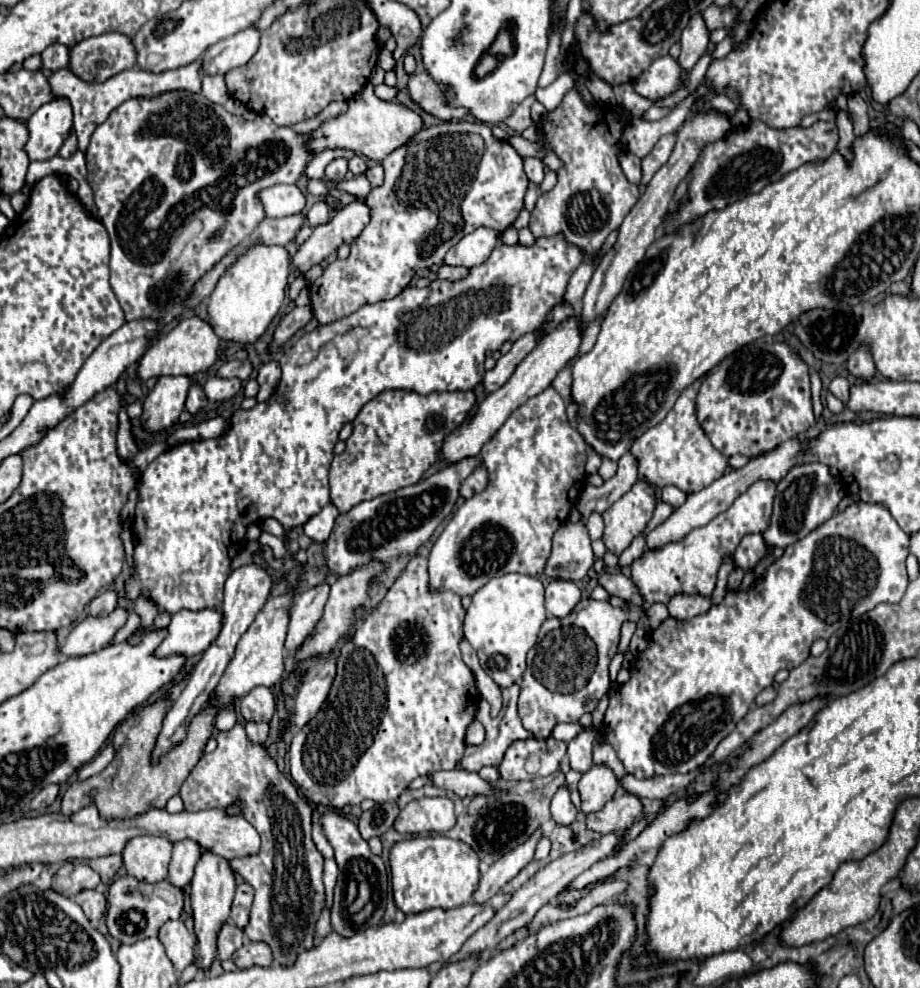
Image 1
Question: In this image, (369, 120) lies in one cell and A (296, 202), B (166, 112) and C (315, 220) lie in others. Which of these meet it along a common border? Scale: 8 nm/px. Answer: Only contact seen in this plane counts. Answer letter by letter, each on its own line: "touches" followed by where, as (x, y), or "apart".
A: apart
B: touches (305, 148)
C: apart

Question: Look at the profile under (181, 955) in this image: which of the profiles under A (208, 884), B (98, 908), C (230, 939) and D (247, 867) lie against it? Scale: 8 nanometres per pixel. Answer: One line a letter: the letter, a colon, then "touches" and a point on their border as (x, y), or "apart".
A: touches (194, 945)
B: apart
C: apart
D: apart

